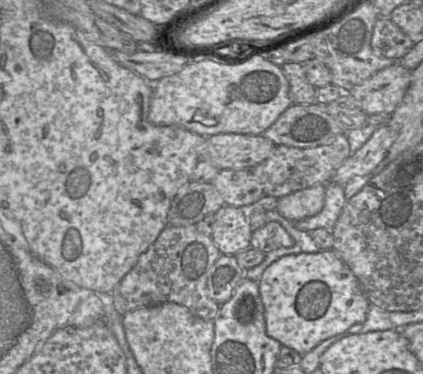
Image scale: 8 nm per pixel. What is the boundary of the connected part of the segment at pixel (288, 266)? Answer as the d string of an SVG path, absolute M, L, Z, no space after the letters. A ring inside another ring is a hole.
M332 249L283 256L264 270L258 284L267 335L300 355L306 354L325 339L363 323L370 305L357 278Z

